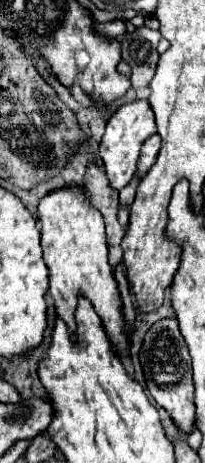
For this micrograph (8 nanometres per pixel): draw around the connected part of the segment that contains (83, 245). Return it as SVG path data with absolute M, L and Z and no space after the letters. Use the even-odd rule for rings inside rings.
M65 185L47 193L39 205L39 225L41 225L41 247L43 259L49 269L49 293L55 299L55 309L61 319L65 319L69 333L73 333L73 315L77 307L77 293L83 293L95 307L103 321L103 327L119 353L127 349L127 337L123 333L121 317L121 297L113 277L113 267L107 259L107 239L103 215L87 205L87 193L79 185Z

